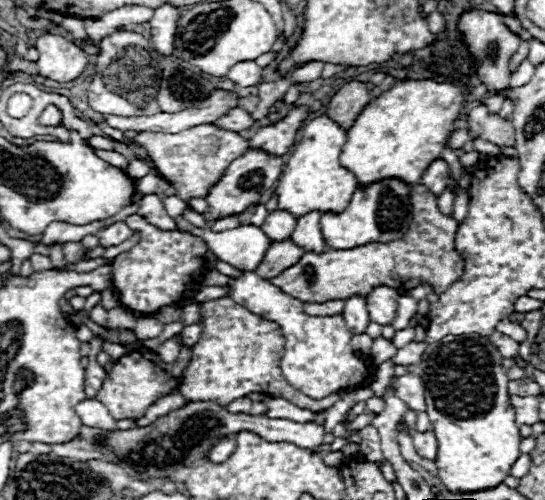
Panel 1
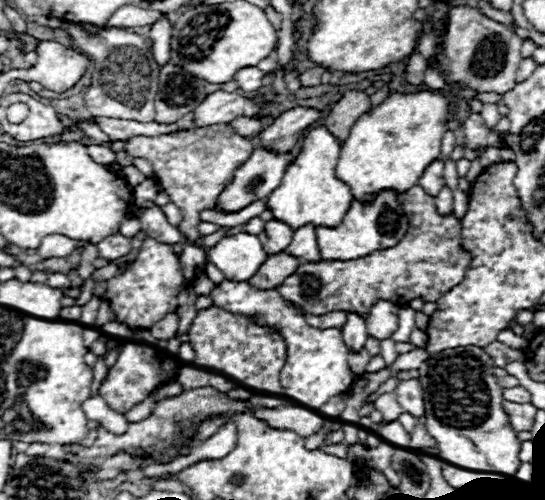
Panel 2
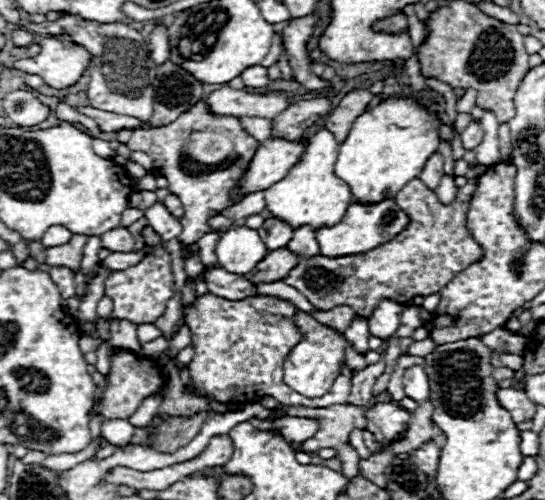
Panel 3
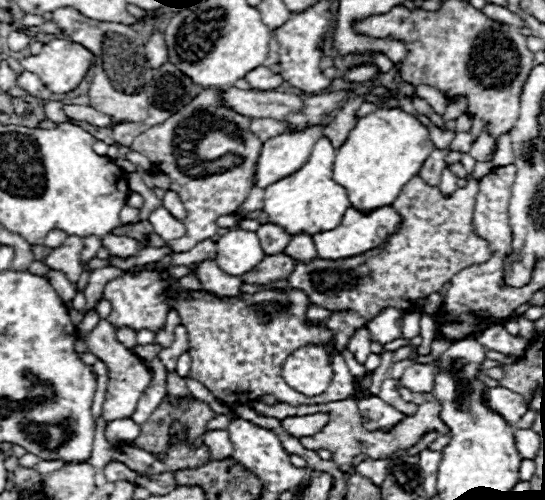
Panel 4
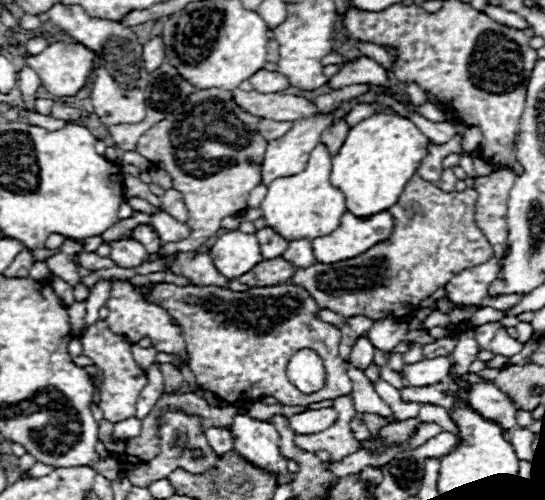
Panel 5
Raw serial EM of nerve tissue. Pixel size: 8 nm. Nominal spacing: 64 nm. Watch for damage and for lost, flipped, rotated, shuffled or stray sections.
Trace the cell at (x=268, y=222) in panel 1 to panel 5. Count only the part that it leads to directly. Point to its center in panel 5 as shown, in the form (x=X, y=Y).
(x=273, y=246)

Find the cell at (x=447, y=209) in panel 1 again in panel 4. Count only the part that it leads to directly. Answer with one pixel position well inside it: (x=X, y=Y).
(x=449, y=182)

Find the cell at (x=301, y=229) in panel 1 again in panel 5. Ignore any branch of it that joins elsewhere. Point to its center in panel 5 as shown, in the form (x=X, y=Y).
(x=301, y=254)

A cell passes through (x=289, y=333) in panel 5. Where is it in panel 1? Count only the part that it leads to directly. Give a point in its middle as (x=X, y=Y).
(x=238, y=354)

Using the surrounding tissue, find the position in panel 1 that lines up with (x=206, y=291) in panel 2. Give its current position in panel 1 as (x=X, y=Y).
(x=209, y=280)

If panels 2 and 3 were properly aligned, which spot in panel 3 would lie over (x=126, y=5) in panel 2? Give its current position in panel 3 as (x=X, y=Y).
(x=127, y=2)

